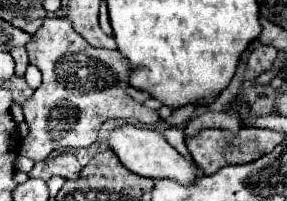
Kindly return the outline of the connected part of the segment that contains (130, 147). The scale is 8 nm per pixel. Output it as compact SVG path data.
M123 123L123 125L109 129L107 145L131 173L137 173L141 177L177 179L179 183L193 183L197 179L197 167L193 163L185 161L177 153L177 149L171 147L157 129L143 129L143 127L131 125L131 123Z

